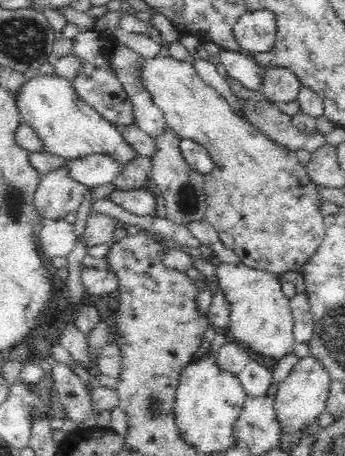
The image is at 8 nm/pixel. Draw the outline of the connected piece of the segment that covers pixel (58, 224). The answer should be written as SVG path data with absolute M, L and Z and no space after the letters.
M66 219L44 220L36 232L37 242L40 242L43 259L46 262L53 258L67 258L76 246L76 234L73 224Z

